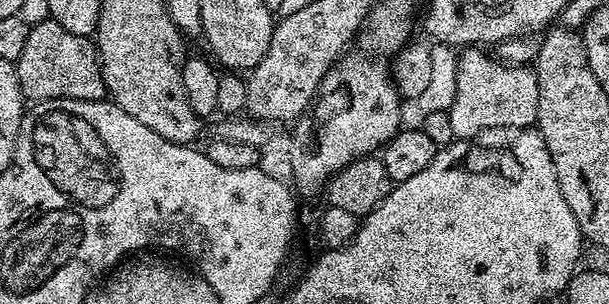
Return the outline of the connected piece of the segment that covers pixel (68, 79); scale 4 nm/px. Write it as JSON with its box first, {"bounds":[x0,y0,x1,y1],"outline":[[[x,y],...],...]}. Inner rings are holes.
{"bounds":[16,19,104,103],"outline":[[[49,19],[30,26],[30,34],[16,68],[22,96],[30,103],[59,101],[61,97],[97,101],[104,93],[95,42],[90,37],[72,35],[72,31],[64,31],[64,27]]]}

